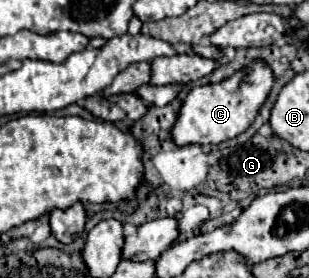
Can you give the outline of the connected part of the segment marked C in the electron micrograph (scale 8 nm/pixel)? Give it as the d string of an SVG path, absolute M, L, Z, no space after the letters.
M253 61L249 67L237 71L233 77L217 83L217 85L203 85L189 91L187 99L181 105L177 123L173 125L173 141L177 145L207 145L207 143L221 143L241 135L257 117L263 103L269 97L273 87L273 73L271 69L261 63Z

